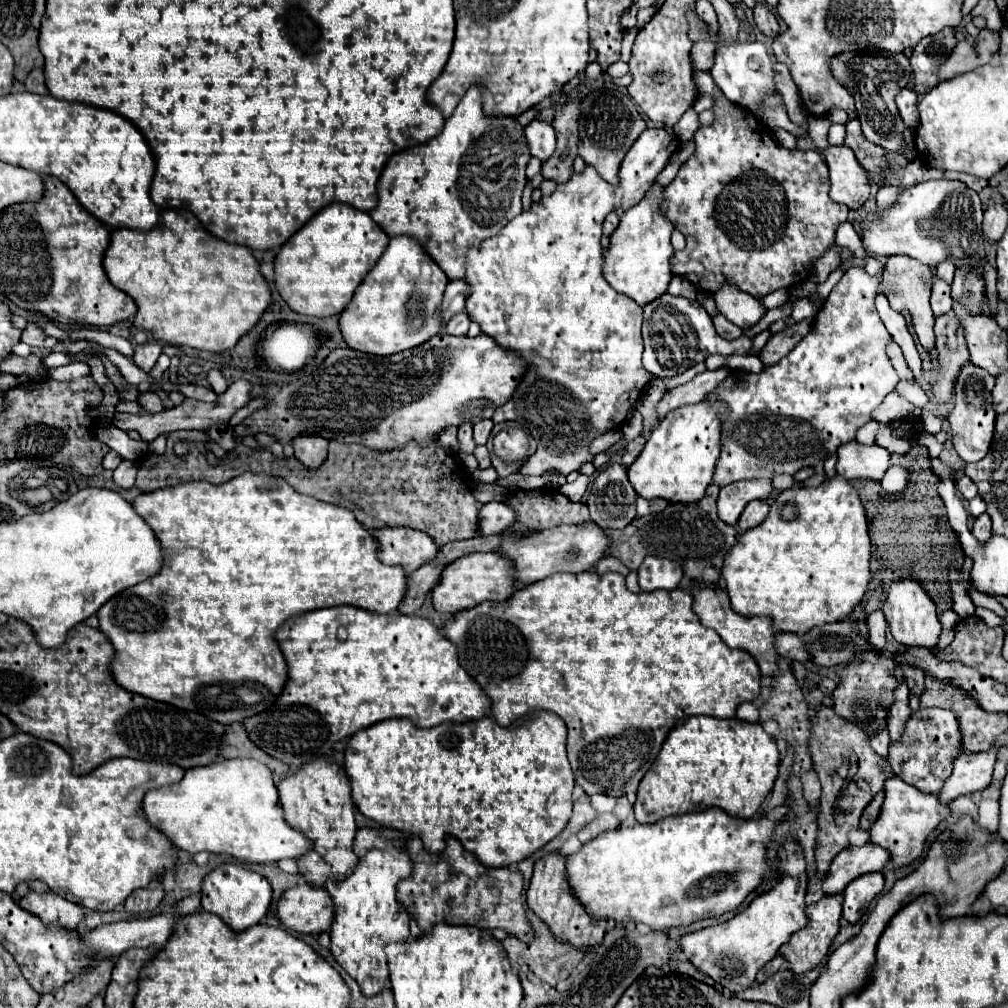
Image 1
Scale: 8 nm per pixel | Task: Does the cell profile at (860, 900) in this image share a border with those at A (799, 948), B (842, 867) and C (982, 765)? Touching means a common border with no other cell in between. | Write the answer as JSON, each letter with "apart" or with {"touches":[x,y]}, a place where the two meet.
{"A":{"touches":[842,905]},"B":{"touches":[859,876]},"C":"apart"}

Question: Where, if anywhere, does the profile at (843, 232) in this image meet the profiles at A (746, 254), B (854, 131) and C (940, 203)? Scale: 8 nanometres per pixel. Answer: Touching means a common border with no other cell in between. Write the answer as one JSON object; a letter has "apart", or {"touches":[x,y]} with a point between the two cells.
{"A":{"touches":[835,232]},"B":"apart","C":{"touches":[863,246]}}

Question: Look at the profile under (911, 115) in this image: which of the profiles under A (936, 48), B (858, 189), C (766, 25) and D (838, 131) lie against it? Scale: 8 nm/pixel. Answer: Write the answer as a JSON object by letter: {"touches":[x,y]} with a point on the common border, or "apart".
{"A":{"touches":[915,92]},"B":"apart","C":"apart","D":"apart"}

